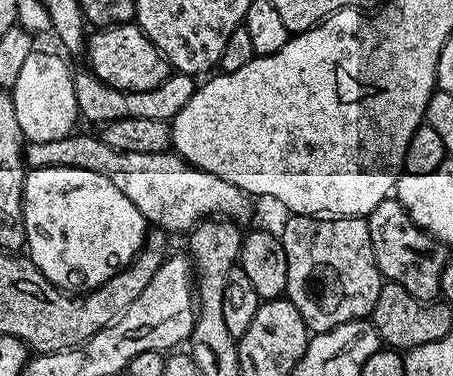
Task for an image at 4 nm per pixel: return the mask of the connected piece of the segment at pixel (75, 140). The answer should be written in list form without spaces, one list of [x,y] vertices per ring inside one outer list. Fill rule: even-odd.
[[[74,132],[64,136],[61,140],[44,141],[43,143],[30,142],[25,147],[25,164],[29,170],[38,170],[39,168],[83,168],[89,172],[99,172],[111,180],[135,208],[145,218],[146,223],[153,222],[158,231],[170,232],[169,230],[182,230],[188,232],[193,229],[197,223],[205,218],[220,216],[230,219],[238,224],[245,224],[252,212],[253,206],[250,195],[241,190],[235,184],[223,180],[206,170],[198,170],[197,167],[188,165],[184,160],[177,157],[176,153],[166,152],[164,154],[144,154],[143,152],[119,152],[107,144],[104,137],[93,134],[80,134]]]

